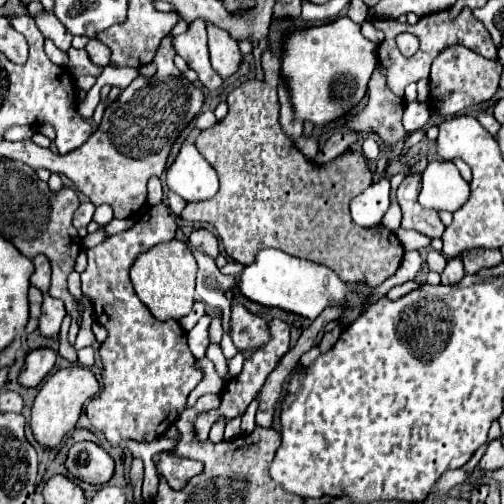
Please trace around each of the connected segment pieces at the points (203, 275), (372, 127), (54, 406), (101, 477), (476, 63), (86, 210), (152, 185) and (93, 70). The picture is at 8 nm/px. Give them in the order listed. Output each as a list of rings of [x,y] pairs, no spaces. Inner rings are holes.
[[[192,248],[198,260],[198,278],[196,278],[196,296],[206,302],[208,306],[220,308],[223,314],[224,336],[220,343],[222,352],[227,359],[233,358],[239,350],[234,346],[230,337],[231,300],[226,298],[226,292],[232,290],[238,280],[234,276],[226,276],[214,264],[212,258]]]
[[[382,64],[376,66],[368,86],[368,106],[352,122],[348,122],[348,128],[378,134],[386,146],[396,146],[408,134],[402,126],[404,98],[396,96],[386,86],[386,72],[388,70]]]
[[[72,364],[64,370],[58,370],[54,374],[50,374],[46,378],[46,382],[42,384],[34,404],[32,404],[32,420],[30,420],[30,428],[36,436],[36,440],[48,448],[54,448],[60,444],[60,440],[74,430],[80,414],[82,414],[82,406],[94,396],[98,394],[100,384],[98,378],[94,376],[94,372],[86,366],[80,364]]]
[[[78,442],[70,448],[66,460],[68,472],[88,484],[106,484],[114,474],[114,460],[94,442]]]
[[[454,44],[452,48],[444,48],[444,52],[440,52],[440,56],[432,64],[430,96],[436,104],[444,102],[440,106],[440,114],[454,116],[472,104],[490,100],[498,88],[500,72],[502,72],[502,64],[498,60],[482,58],[470,48],[464,48],[462,44]]]
[[[84,202],[78,206],[78,210],[74,212],[74,226],[76,228],[82,228],[82,226],[88,226],[88,222],[92,220],[92,214],[94,214],[94,204],[92,202]]]
[[[152,177],[148,181],[148,196],[147,201],[154,206],[161,203],[163,200],[163,189],[161,181],[157,177]]]
[[[70,48],[68,50],[68,56],[70,56],[70,62],[68,62],[68,68],[74,76],[82,76],[82,74],[92,74],[92,76],[100,76],[100,72],[104,70],[102,66],[94,64],[88,56],[86,50],[76,50],[76,48]]]

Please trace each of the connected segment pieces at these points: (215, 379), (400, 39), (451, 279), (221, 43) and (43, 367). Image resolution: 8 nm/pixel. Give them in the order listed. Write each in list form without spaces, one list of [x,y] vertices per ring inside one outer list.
[[[202,358],[202,360],[198,360],[196,364],[202,364],[202,368],[204,368],[204,378],[202,378],[202,382],[190,392],[190,396],[188,396],[188,406],[194,406],[196,404],[196,400],[200,398],[200,396],[204,396],[204,394],[220,394],[220,388],[224,386],[224,382],[222,382],[222,378],[216,374],[216,370],[212,368],[212,362],[208,360],[208,358]]]
[[[402,32],[400,36],[396,36],[396,44],[398,44],[398,48],[400,48],[400,52],[402,52],[404,56],[412,56],[412,54],[416,54],[416,50],[418,50],[418,40],[416,40],[416,36],[412,36],[412,34],[408,34],[408,32]]]
[[[450,258],[444,272],[442,272],[442,284],[456,284],[460,282],[462,278],[466,276],[464,272],[464,266],[462,266],[462,260],[460,258]]]
[[[208,24],[208,49],[212,68],[222,78],[228,78],[238,70],[242,62],[238,42],[232,40],[232,36],[226,30]]]
[[[52,348],[30,350],[26,356],[26,362],[24,362],[24,368],[18,376],[18,382],[26,388],[38,386],[44,380],[44,376],[52,370],[54,362],[56,362],[56,352]]]

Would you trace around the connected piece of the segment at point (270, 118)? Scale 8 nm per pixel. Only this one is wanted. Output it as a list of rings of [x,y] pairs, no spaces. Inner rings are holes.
[[[301,17],[295,20],[289,20],[287,18],[272,18],[268,41],[271,47],[276,47],[276,50],[270,49],[262,54],[262,70],[264,70],[264,78],[262,78],[262,80],[256,80],[256,78],[254,78],[254,80],[248,80],[248,82],[244,82],[242,86],[238,86],[236,90],[232,90],[232,92],[228,94],[228,106],[230,106],[230,110],[228,110],[226,118],[220,120],[220,122],[218,122],[216,126],[212,126],[210,130],[200,132],[200,136],[196,138],[196,148],[198,148],[198,152],[200,152],[200,154],[202,154],[202,156],[214,166],[214,170],[218,172],[218,178],[220,178],[220,190],[218,190],[216,196],[212,196],[210,200],[204,200],[204,202],[188,202],[188,206],[182,210],[180,216],[186,218],[186,220],[200,220],[200,222],[208,222],[208,224],[212,224],[212,226],[216,228],[214,232],[216,232],[216,236],[220,238],[220,242],[224,244],[228,256],[234,258],[236,262],[244,264],[244,266],[248,266],[248,264],[256,258],[256,252],[258,252],[258,250],[262,250],[262,248],[276,248],[276,250],[282,250],[282,252],[292,254],[292,256],[296,256],[296,258],[304,258],[304,260],[310,260],[310,262],[316,262],[316,264],[324,264],[324,266],[332,268],[332,270],[340,276],[340,280],[344,280],[344,282],[364,282],[364,284],[368,284],[370,288],[376,288],[376,286],[380,286],[384,280],[388,280],[388,278],[398,270],[398,266],[400,266],[400,262],[402,262],[402,256],[404,256],[404,248],[402,248],[400,240],[396,238],[396,234],[390,232],[388,228],[384,228],[384,226],[380,226],[380,228],[376,228],[376,226],[374,226],[374,228],[362,228],[362,226],[356,226],[356,222],[354,222],[352,216],[350,216],[350,202],[352,202],[352,198],[358,196],[360,192],[364,192],[364,188],[368,188],[368,186],[372,184],[372,170],[370,170],[366,158],[364,158],[360,152],[352,152],[352,150],[348,150],[348,152],[340,154],[336,160],[332,160],[332,162],[328,162],[328,164],[324,164],[324,166],[314,166],[310,160],[304,158],[304,154],[294,146],[294,142],[282,132],[282,128],[280,128],[280,124],[278,124],[278,112],[280,112],[280,102],[278,102],[278,82],[280,82],[278,72],[280,72],[280,58],[278,58],[278,56],[282,51],[282,40],[284,40],[286,32],[292,30],[292,28],[307,28],[312,25],[320,24],[321,23],[306,23]]]

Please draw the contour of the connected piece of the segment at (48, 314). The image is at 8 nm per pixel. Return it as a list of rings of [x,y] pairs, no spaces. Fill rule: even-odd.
[[[44,294],[44,304],[42,304],[42,316],[40,316],[40,334],[46,338],[54,338],[60,332],[62,320],[66,316],[64,302],[58,298],[52,298],[50,294]]]

